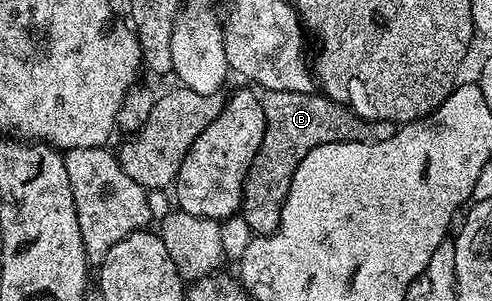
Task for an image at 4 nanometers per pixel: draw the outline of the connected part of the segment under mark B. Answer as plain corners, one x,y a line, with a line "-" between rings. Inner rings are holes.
274,90
265,91
260,96
266,130
262,146
258,146
258,154
254,154
254,162
244,179
244,194
240,203
240,212
256,236
268,236
278,230
282,206
286,202
286,194
290,194
294,170
298,170
298,162
302,162
310,150
323,144
337,144
347,140
389,140
396,133
397,125
390,121
379,118
363,120
346,105
328,96
319,96
318,93
316,90
308,93

